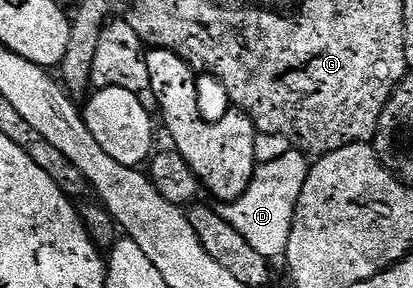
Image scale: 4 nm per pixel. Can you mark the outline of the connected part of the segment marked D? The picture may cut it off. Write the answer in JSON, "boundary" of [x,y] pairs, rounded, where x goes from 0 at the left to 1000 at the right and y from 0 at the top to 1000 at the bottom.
{"boundary":[[[726,517],[685,531],[685,545],[666,559],[630,569],[615,590],[613,625],[598,642],[588,684],[533,722],[538,753],[569,795],[579,795],[588,823],[598,823],[603,847],[617,861],[617,878],[637,878],[646,903],[668,903],[668,885],[671,896],[688,889],[695,837],[705,823],[705,781],[724,670],[734,670],[734,642],[748,611],[751,576],[741,528]]]}

